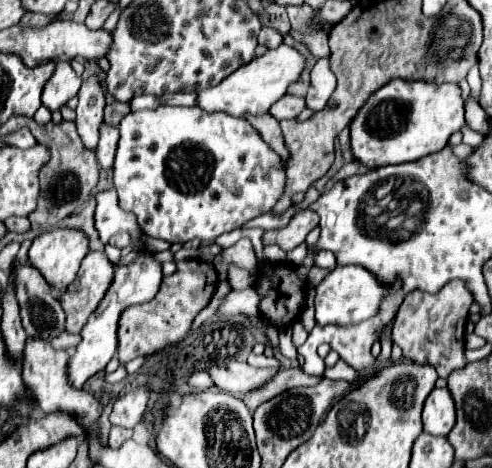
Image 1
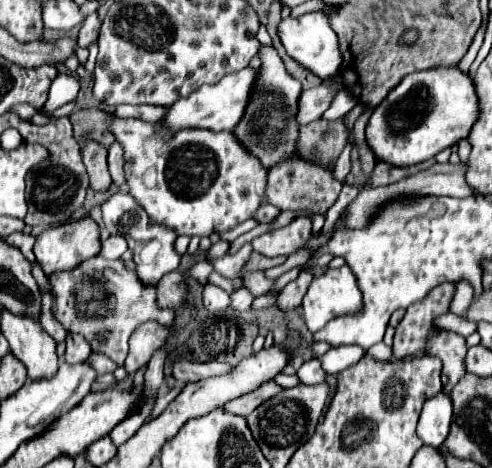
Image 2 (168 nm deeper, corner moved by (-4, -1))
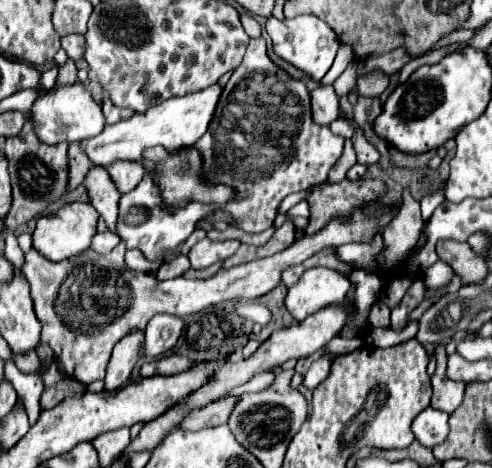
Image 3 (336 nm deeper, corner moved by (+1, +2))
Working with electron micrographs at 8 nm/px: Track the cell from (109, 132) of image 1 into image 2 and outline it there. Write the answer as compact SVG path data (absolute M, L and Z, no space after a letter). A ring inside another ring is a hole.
M113 142L109 146L109 172L113 182L121 188L125 184L125 174L123 174L123 148L119 142Z

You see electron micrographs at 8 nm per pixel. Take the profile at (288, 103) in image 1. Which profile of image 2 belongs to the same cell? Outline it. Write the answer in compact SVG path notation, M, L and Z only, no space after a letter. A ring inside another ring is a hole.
M325 86L303 90L299 96L299 112L297 112L295 120L299 120L301 126L305 126L313 120L319 120L323 116L323 112L329 108L331 100L333 100L333 92Z

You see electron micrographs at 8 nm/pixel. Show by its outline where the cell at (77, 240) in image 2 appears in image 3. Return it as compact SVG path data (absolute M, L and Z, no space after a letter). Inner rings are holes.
M70 203L60 207L56 213L40 217L36 231L34 231L34 249L42 253L50 261L62 261L66 257L74 257L90 247L92 237L96 235L96 223L98 223L98 211L90 203Z

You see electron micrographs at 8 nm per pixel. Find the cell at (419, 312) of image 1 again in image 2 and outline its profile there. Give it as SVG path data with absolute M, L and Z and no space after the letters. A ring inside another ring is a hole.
M445 282L445 284L439 284L437 288L433 288L429 292L427 300L409 306L403 320L395 328L395 342L393 342L393 358L407 358L407 356L415 356L419 352L429 354L429 356L437 356L443 362L443 374L449 376L449 384L443 388L445 394L449 394L451 388L459 382L459 378L467 372L463 368L463 360L467 356L465 338L457 332L435 326L435 318L449 312L449 304L453 300L453 294L455 294L455 282Z

